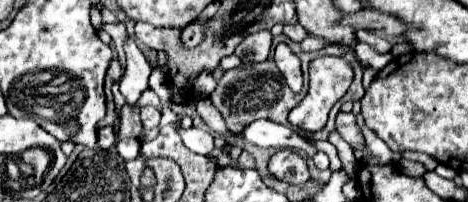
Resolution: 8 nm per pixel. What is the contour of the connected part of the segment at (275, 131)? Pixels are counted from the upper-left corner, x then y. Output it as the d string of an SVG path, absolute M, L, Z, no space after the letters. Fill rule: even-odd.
M256 120L250 126L246 126L242 130L242 138L250 144L256 144L260 148L300 148L304 150L310 158L314 156L316 148L306 144L306 138L300 136L298 132L286 128L286 126L278 126L274 122L268 120Z

